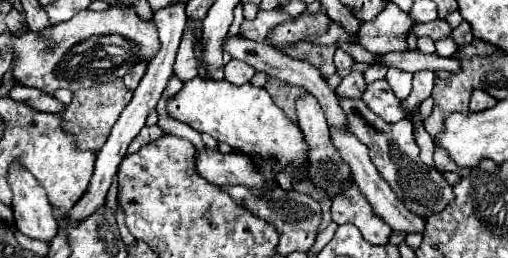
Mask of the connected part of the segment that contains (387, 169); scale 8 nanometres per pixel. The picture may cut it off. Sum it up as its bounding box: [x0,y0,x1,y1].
[339,99,453,219]

